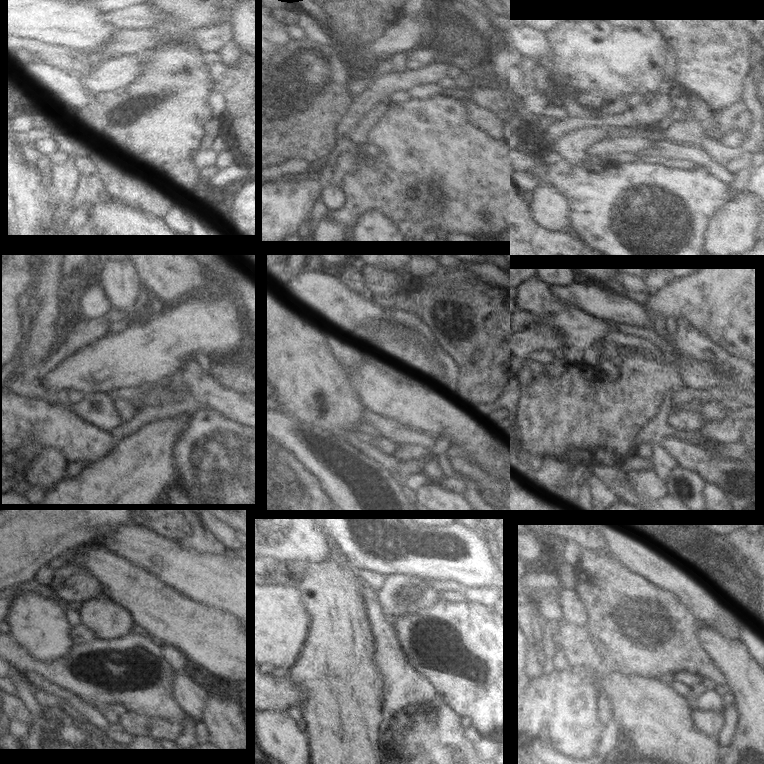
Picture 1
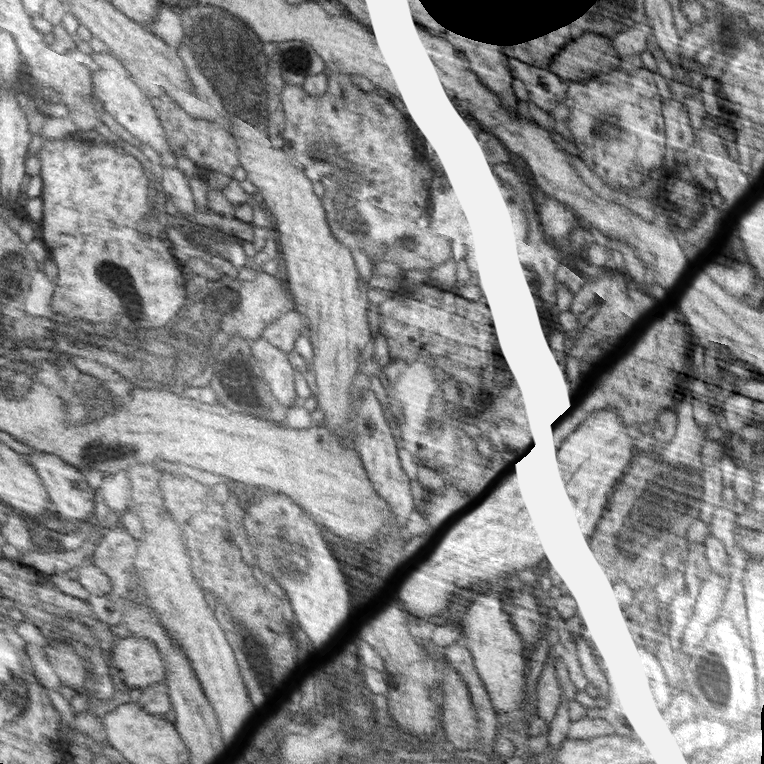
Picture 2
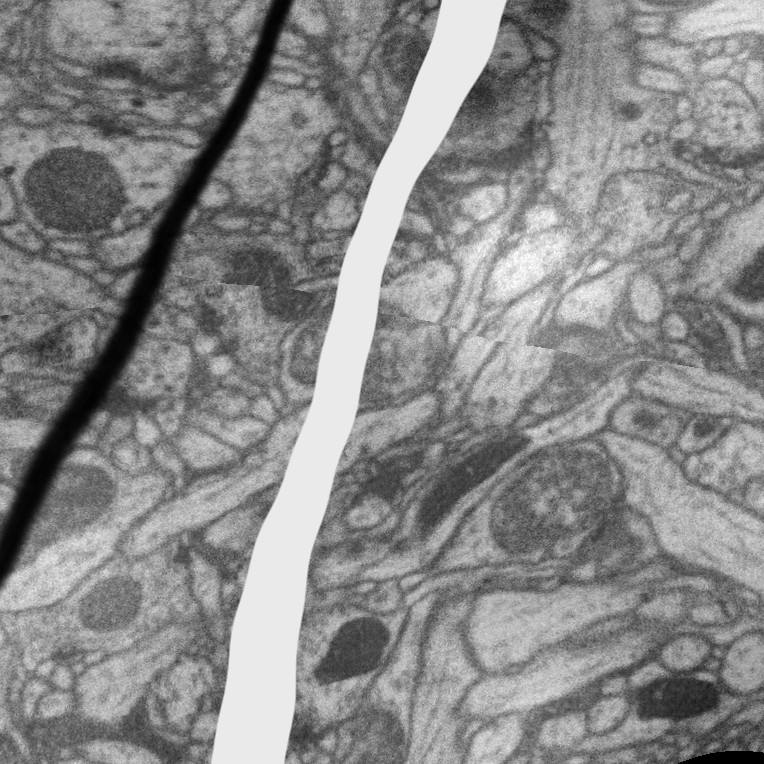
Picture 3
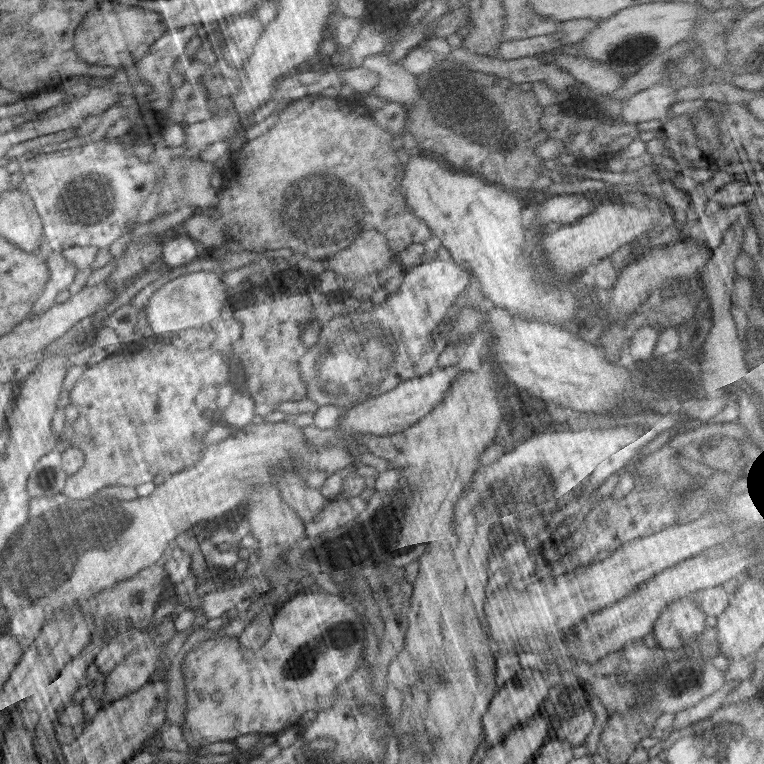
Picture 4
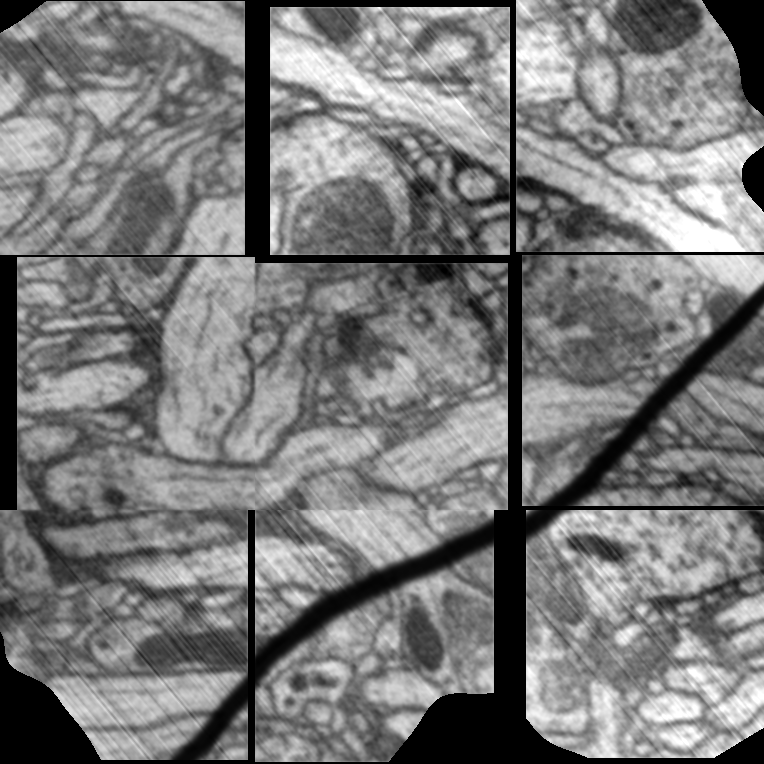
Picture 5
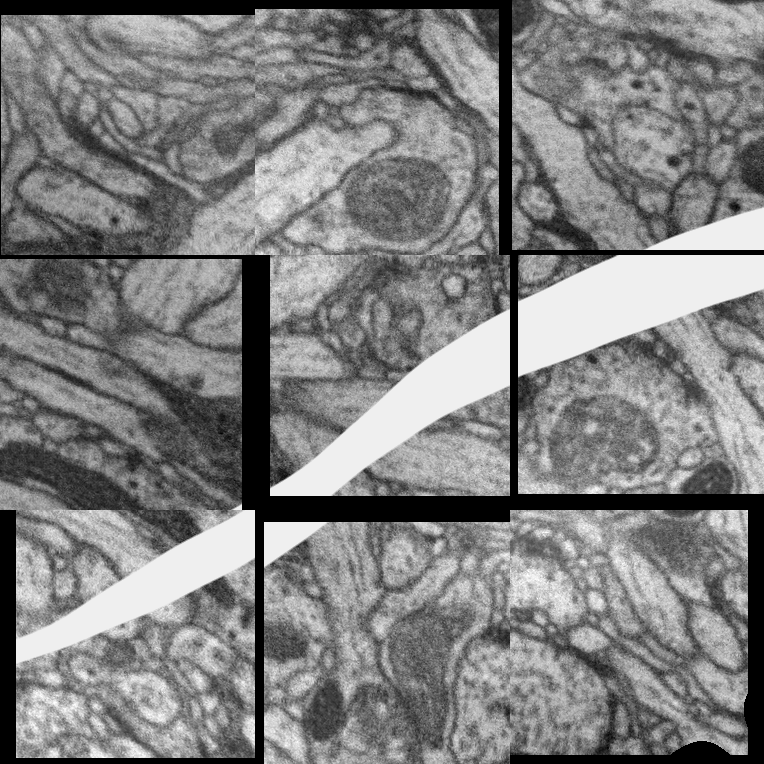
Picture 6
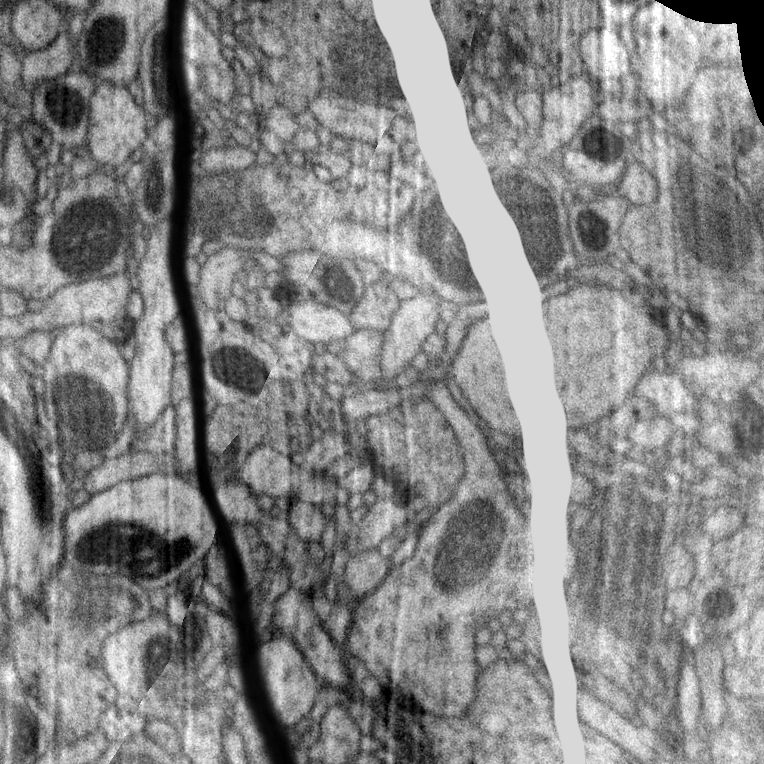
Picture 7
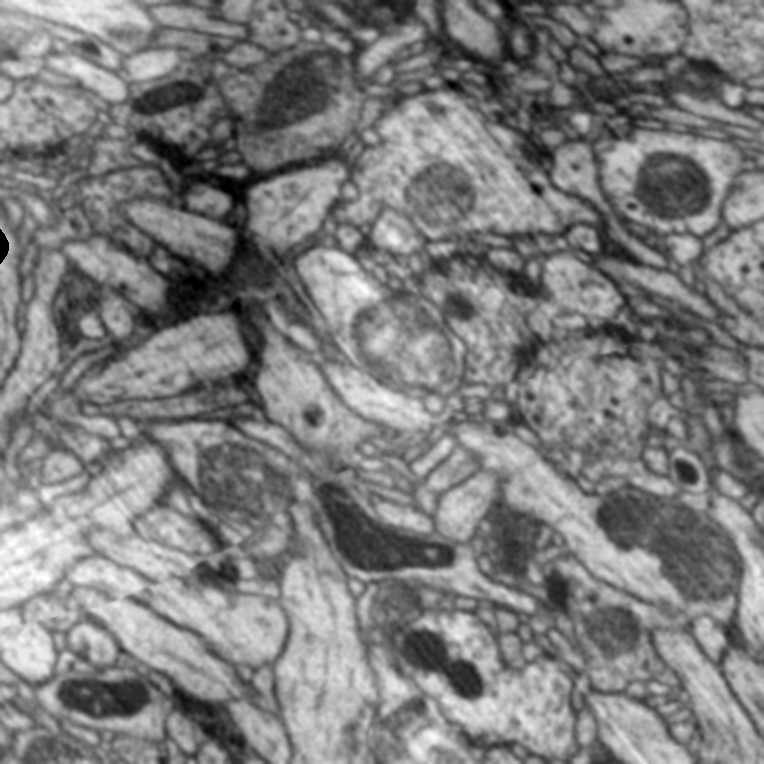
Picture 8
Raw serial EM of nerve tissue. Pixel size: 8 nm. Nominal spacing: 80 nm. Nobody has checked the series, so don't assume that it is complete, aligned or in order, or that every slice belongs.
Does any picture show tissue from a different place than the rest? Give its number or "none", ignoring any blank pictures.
7

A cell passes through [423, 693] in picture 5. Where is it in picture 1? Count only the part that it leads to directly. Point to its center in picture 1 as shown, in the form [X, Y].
[279, 736]

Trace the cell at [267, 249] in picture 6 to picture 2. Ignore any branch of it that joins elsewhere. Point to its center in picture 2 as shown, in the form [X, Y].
[429, 423]

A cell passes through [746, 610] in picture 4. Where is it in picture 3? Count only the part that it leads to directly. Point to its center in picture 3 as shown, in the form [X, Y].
[751, 662]

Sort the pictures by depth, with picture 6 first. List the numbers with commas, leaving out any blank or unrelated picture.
6, 5, 2, 4, 8, 1, 3

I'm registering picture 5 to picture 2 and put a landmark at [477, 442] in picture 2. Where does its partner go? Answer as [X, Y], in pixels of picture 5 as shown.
[321, 338]

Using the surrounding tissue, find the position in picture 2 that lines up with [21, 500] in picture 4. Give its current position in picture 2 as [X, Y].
[281, 32]

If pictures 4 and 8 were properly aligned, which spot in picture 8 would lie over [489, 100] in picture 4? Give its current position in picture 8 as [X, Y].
[270, 86]

